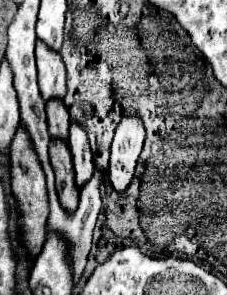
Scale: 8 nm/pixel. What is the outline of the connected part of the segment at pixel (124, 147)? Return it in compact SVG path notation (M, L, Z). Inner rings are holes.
M138 116L122 118L112 142L108 168L108 180L116 192L124 192L130 186L142 144L144 144L142 120Z

